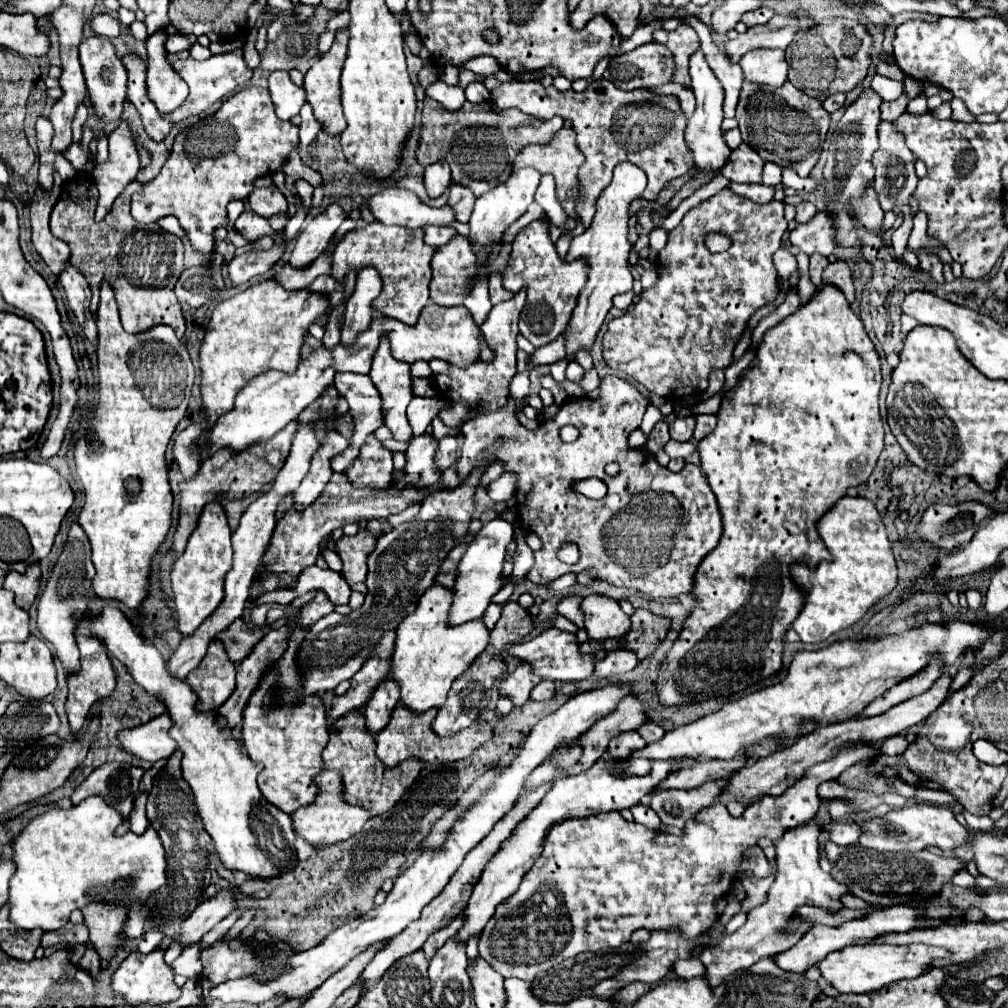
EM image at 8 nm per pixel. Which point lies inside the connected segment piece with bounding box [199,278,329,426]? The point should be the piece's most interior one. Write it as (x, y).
(262, 328)

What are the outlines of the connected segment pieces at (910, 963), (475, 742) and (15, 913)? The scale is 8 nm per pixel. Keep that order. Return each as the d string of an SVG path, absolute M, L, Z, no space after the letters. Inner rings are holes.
M865 944L865 946L847 946L843 950L837 950L825 956L825 960L817 962L817 968L825 978L825 982L829 982L839 994L865 994L865 992L877 992L885 984L917 978L931 966L931 960L947 956L949 956L947 950L925 944L911 944L911 946Z
M397 702L397 706L391 712L389 724L377 732L377 756L385 766L397 766L399 762L407 760L407 758L421 758L429 764L447 764L447 762L455 762L461 758L467 758L475 748L479 748L483 742L487 742L491 738L491 726L485 720L477 720L473 726L449 736L449 738L441 738L433 732L431 722L437 716L437 708L431 708L429 712L409 712L409 708L405 708L405 704Z
M89 796L67 810L53 808L33 818L13 840L17 872L9 888L11 922L23 930L41 928L53 932L69 922L73 910L81 910L87 904L103 902L129 908L129 900L149 900L165 882L161 838L151 824L141 836L133 832L115 836L115 828L121 822L121 812L99 796Z

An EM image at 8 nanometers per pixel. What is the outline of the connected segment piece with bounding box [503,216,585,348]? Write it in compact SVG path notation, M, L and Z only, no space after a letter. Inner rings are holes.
M547 216L525 226L513 242L511 260L507 270L503 272L503 286L507 290L519 292L523 286L527 286L527 304L521 312L519 330L537 348L553 342L559 334L565 332L569 316L573 314L573 308L577 304L577 292L581 292L581 288L585 286L585 260L567 262L559 258L555 244L549 238L549 228L551 222L547 220Z

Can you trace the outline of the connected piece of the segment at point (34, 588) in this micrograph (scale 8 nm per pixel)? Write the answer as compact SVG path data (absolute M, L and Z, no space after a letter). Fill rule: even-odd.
M29 564L27 566L27 572L25 574L19 574L19 572L9 572L5 576L5 582L3 582L3 588L5 590L11 590L15 594L15 604L23 610L27 610L37 594L39 594L39 584L41 584L41 570L39 570L39 564Z

